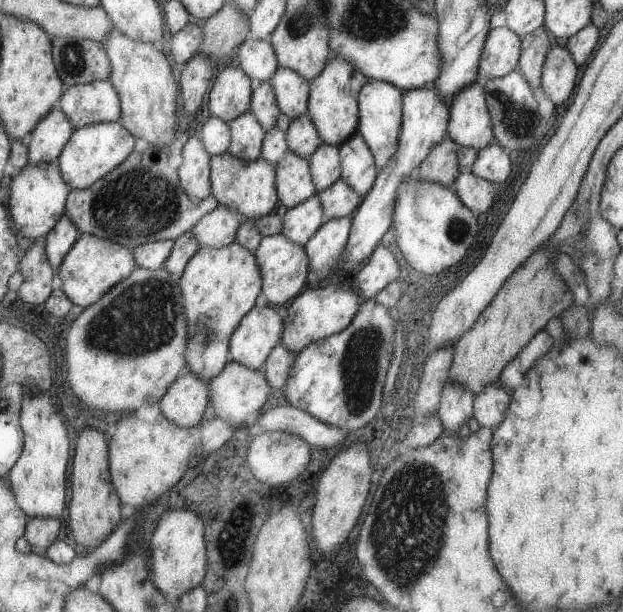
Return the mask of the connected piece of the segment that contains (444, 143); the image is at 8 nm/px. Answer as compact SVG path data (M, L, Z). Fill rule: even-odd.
M446 134L418 164L416 178L439 183L444 187L453 187L455 177L459 173L457 160L459 147Z

